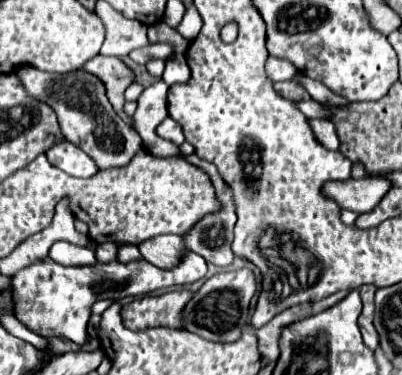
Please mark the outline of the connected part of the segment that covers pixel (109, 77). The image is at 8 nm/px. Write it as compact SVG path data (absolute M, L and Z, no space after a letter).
M98 54L98 56L92 58L92 60L88 60L82 70L98 76L98 78L104 82L108 100L112 102L114 110L120 114L120 118L122 118L124 122L132 124L130 118L122 112L124 90L126 90L128 84L132 84L132 78L134 78L132 70L126 68L118 58L110 58L110 56L102 56L102 54Z

